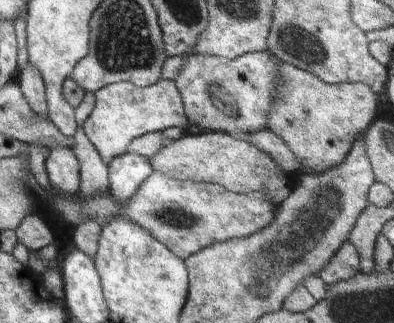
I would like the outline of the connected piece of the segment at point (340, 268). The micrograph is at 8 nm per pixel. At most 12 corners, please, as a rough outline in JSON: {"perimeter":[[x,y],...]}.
{"perimeter":[[348,240],[318,276],[327,284],[342,282],[360,268],[358,251]]}

